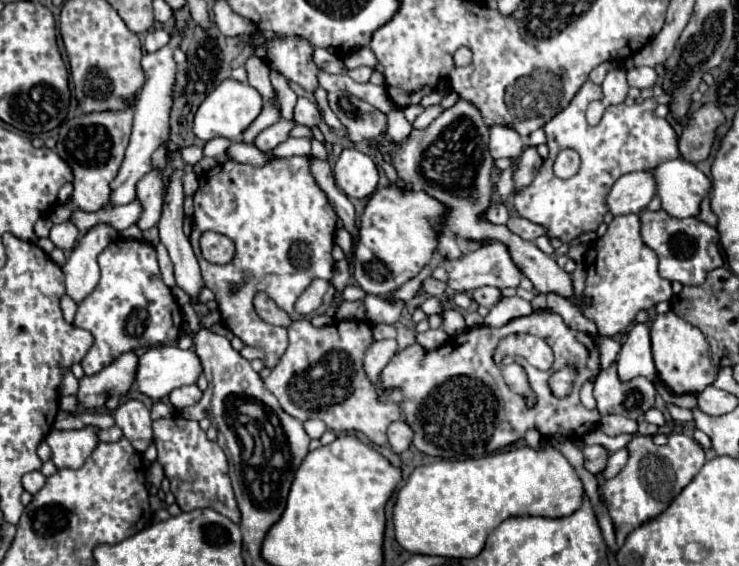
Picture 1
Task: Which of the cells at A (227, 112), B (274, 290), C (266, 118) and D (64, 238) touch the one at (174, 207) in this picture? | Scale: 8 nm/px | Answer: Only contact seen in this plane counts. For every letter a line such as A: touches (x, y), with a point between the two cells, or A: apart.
A: apart
B: touches (197, 261)
C: apart
D: apart

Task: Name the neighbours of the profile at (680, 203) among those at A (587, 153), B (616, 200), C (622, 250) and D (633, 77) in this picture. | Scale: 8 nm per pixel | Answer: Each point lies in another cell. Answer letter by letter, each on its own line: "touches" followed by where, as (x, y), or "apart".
A: touches (664, 161)
B: touches (654, 181)
C: apart
D: apart

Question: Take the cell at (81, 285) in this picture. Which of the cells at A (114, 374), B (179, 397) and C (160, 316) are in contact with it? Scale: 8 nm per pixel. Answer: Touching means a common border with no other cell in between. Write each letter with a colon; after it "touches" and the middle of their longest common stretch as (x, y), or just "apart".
A: apart
B: apart
C: touches (99, 269)

